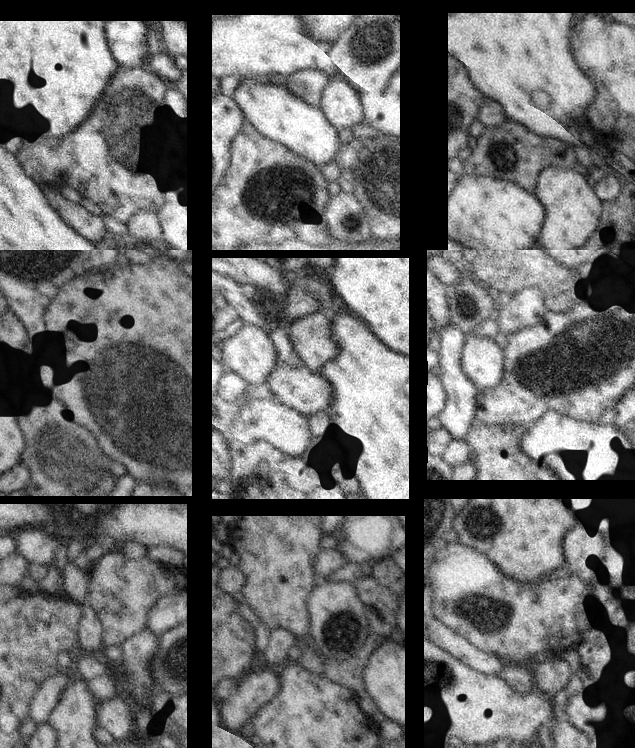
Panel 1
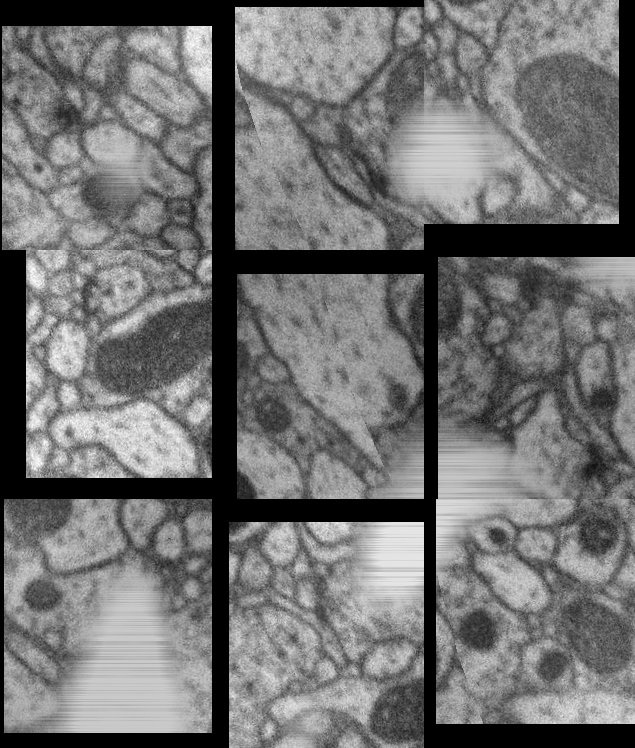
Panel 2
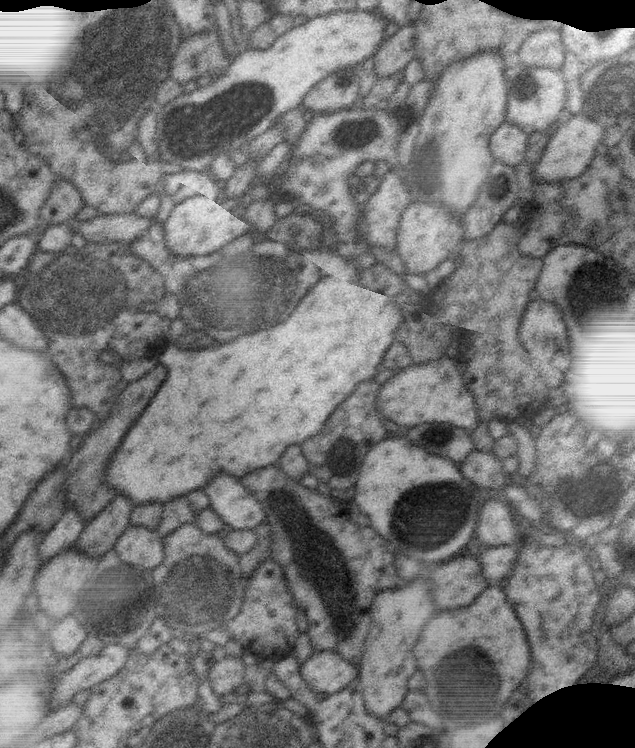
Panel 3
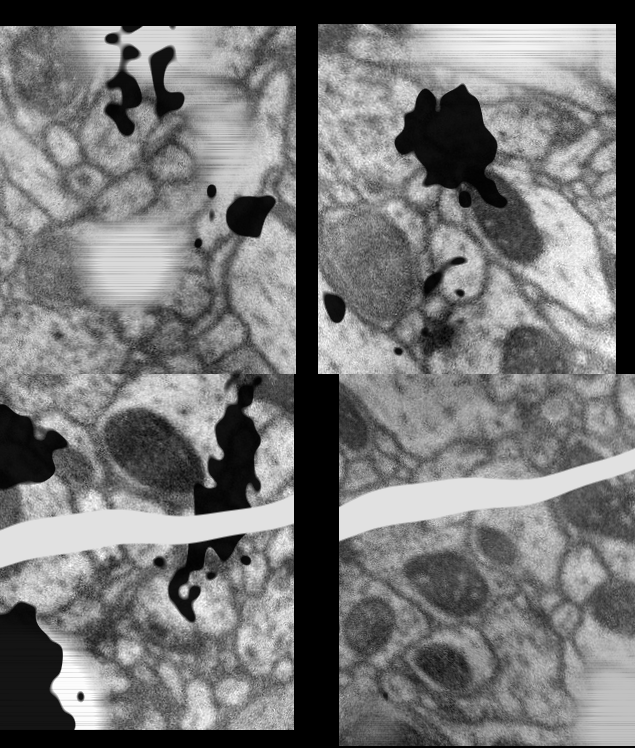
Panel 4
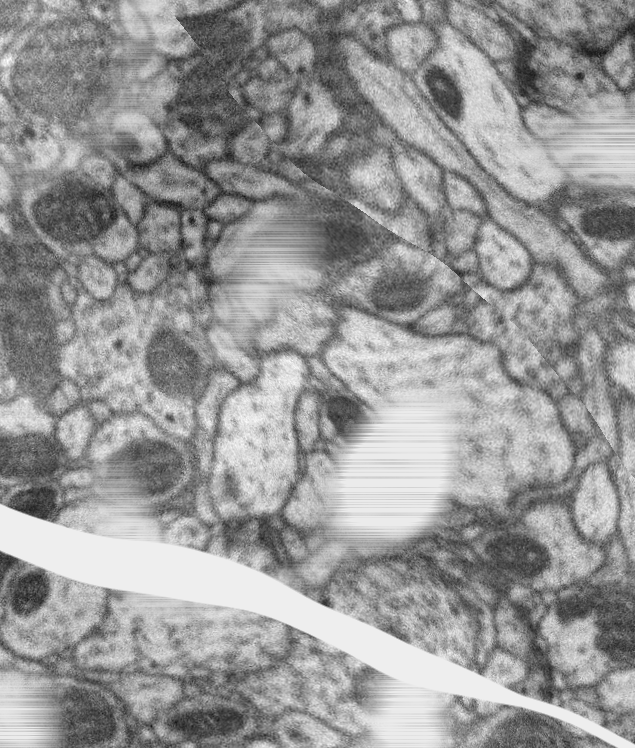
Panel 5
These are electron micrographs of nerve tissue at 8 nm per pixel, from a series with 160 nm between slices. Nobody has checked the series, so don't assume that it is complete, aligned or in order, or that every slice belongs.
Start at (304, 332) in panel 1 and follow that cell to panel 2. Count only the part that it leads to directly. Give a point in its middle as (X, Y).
(181, 144)

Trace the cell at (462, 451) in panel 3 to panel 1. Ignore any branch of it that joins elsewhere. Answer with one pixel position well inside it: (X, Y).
(37, 547)

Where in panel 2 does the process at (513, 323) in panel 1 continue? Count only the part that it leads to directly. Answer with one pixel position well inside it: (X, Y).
(118, 288)

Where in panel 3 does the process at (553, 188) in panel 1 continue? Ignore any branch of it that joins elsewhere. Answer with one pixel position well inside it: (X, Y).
(433, 391)

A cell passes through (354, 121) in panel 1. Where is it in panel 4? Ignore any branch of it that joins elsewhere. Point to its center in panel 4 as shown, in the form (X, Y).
(583, 572)

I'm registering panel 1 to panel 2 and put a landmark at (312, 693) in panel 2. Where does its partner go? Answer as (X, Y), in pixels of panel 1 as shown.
(78, 670)

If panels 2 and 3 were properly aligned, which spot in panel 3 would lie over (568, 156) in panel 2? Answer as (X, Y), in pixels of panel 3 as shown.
(140, 91)

